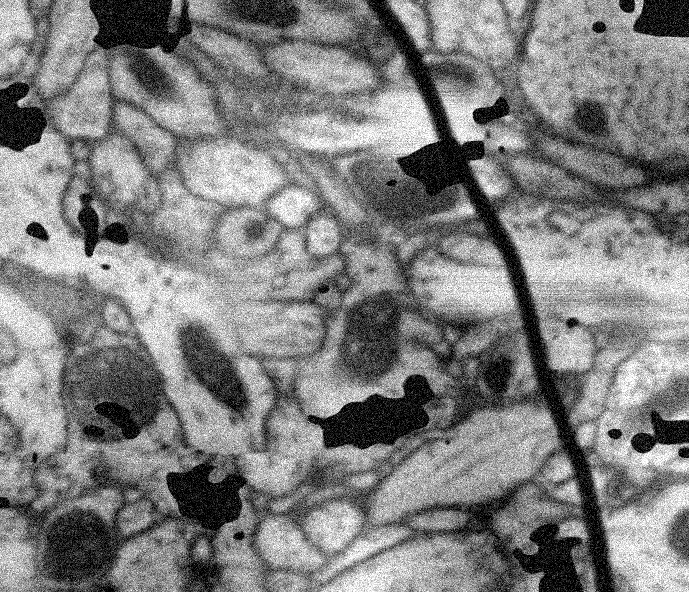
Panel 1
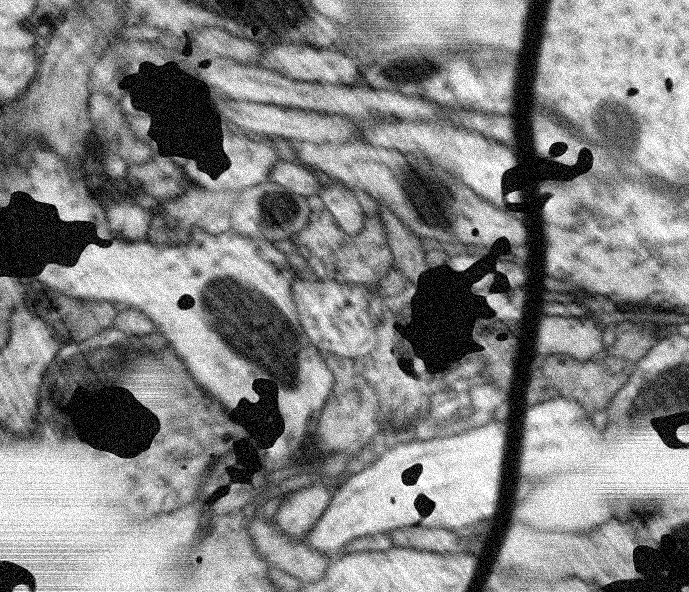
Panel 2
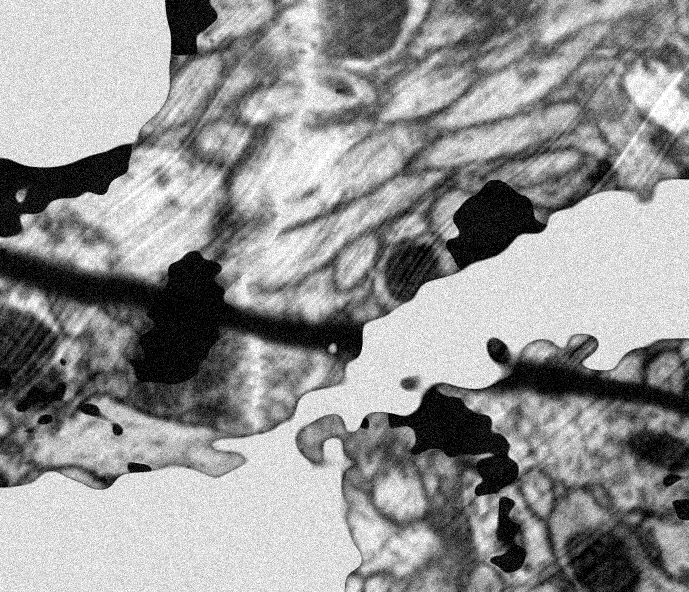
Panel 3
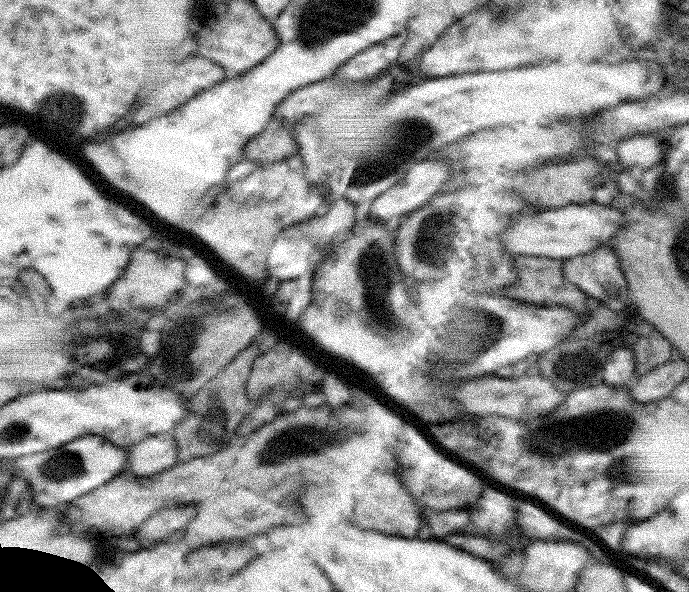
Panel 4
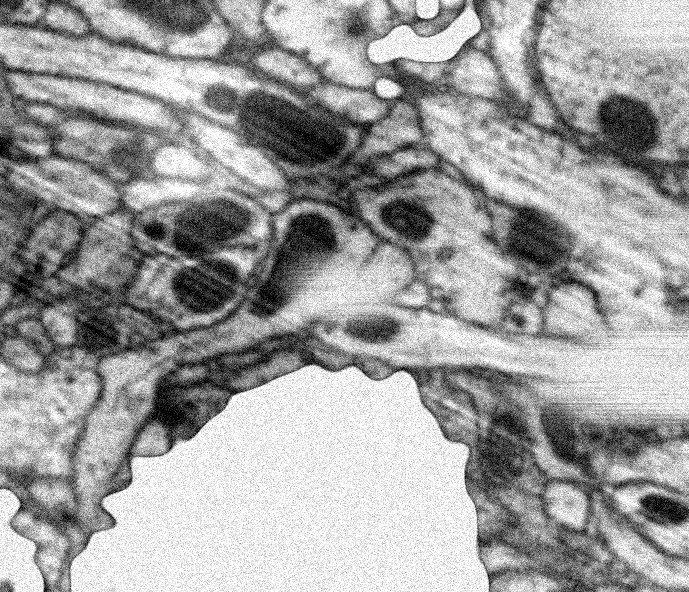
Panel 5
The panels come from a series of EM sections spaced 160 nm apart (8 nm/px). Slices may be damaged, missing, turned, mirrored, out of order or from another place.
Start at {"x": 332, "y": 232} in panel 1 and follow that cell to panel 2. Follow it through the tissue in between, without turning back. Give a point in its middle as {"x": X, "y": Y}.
{"x": 343, "y": 203}

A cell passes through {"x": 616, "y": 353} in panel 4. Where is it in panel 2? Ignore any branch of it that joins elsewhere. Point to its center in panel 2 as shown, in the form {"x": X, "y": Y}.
{"x": 13, "y": 379}

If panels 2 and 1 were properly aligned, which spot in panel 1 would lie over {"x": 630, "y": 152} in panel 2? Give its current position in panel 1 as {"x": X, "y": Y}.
{"x": 602, "y": 143}

